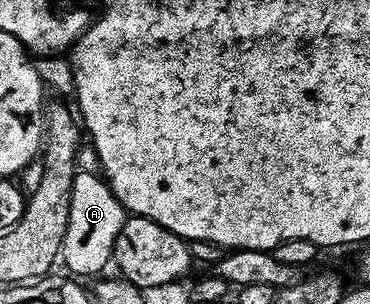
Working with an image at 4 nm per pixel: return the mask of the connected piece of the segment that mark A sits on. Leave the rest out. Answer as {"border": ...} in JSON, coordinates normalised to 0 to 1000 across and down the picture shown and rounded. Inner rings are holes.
{"border":[[[205,566],[192,615],[186,727],[170,776],[165,859],[195,885],[195,901],[273,895],[286,872],[303,868],[311,789],[335,724],[335,681],[311,651],[286,592],[268,569]]]}

